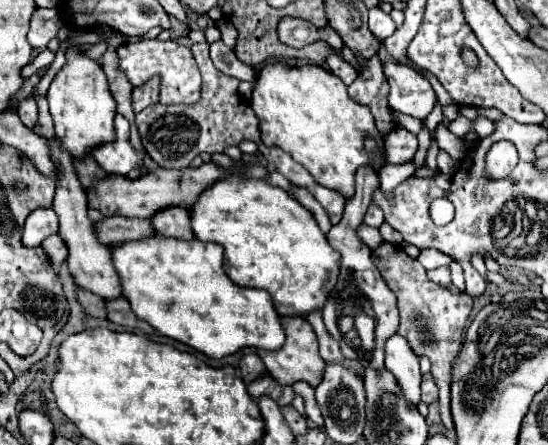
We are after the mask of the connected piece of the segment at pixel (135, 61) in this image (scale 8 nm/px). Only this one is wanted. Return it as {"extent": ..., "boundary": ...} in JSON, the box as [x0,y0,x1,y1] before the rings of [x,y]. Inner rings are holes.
{"extent":[116,41,200,105],"boundary":[[[132,41],[124,43],[116,49],[120,57],[120,69],[128,75],[128,81],[138,87],[146,83],[152,75],[162,75],[160,83],[160,103],[162,105],[176,105],[176,103],[194,103],[200,95],[200,71],[192,57],[192,51],[176,41]]]}

